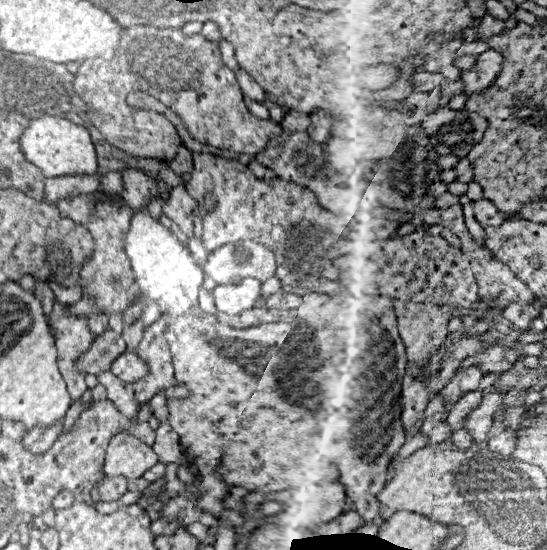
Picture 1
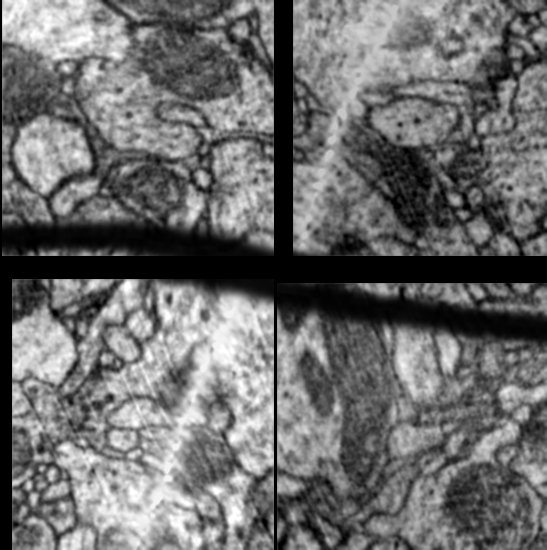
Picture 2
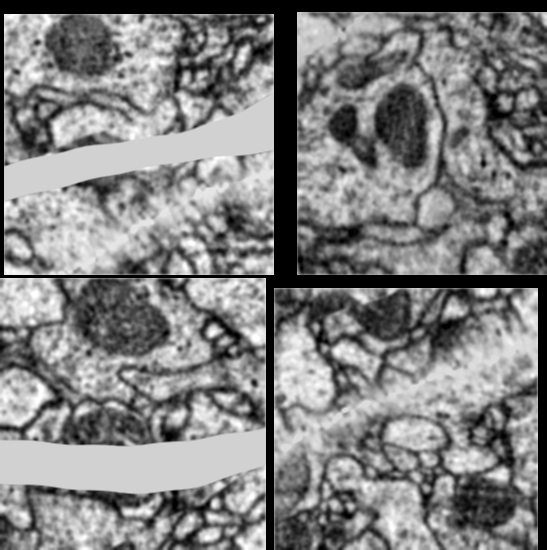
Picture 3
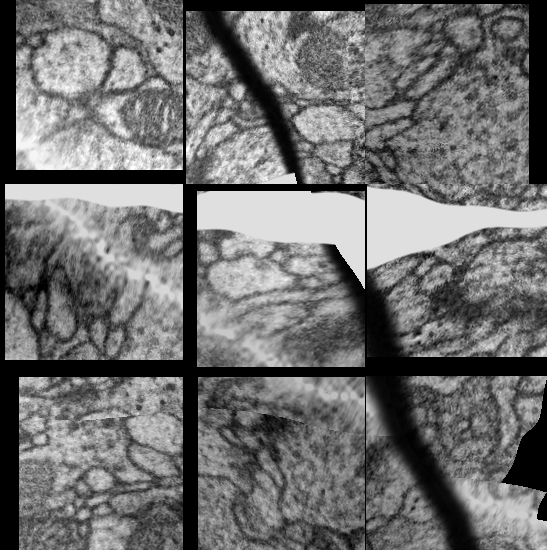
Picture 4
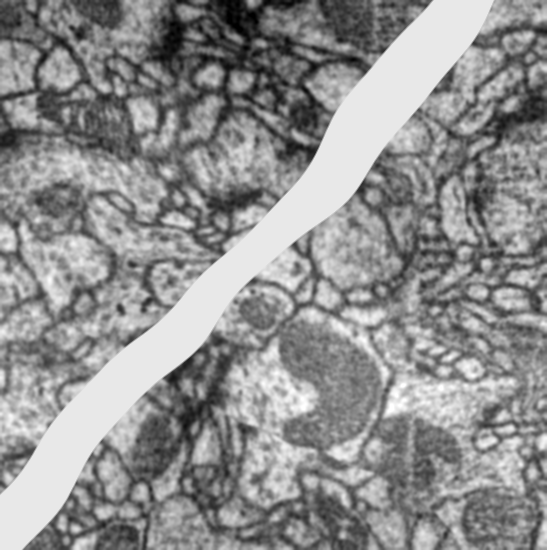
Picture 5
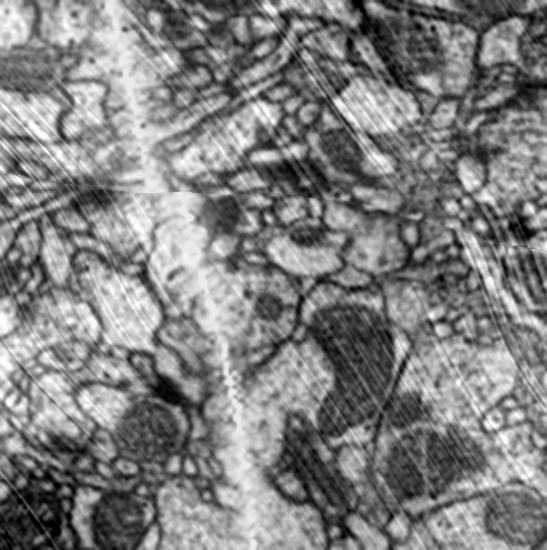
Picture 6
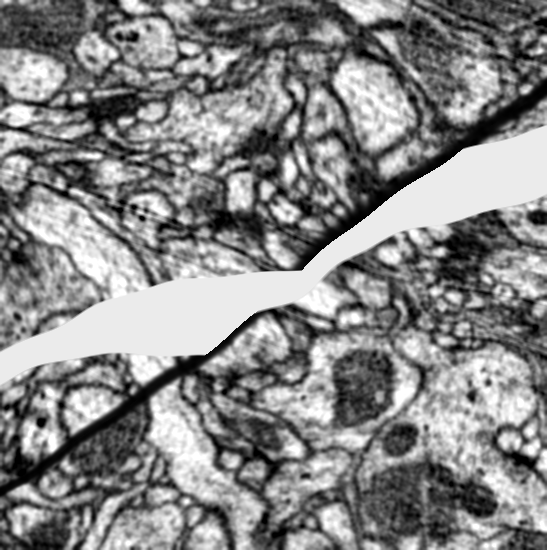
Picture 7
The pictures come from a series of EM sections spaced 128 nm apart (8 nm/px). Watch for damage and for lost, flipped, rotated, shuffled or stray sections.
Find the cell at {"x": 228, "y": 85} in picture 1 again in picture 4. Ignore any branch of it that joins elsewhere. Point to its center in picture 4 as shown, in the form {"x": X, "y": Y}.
{"x": 178, "y": 1}

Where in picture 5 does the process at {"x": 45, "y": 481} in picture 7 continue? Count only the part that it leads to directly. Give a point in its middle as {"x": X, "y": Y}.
{"x": 141, "y": 492}

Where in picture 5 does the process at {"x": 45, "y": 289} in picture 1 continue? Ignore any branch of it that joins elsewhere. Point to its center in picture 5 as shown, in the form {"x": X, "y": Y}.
{"x": 43, "y": 175}

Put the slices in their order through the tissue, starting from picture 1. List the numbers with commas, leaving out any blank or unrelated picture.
1, 2, 3, 4, 5, 6, 7

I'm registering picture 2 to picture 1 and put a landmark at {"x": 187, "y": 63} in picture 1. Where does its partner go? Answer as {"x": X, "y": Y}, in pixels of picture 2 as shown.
{"x": 230, "y": 71}

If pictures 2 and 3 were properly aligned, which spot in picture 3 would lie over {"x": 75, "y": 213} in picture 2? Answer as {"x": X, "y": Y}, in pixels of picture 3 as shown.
{"x": 48, "y": 498}

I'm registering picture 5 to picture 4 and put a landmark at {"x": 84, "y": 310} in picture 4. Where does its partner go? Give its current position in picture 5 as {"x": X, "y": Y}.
{"x": 37, "y": 260}

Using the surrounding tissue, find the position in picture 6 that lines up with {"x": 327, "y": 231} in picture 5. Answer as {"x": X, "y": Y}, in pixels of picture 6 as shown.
{"x": 335, "y": 216}

